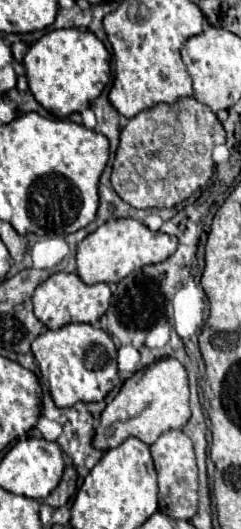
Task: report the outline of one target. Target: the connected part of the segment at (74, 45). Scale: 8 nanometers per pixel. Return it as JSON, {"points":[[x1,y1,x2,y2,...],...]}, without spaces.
{"points":[[50,30,24,56,30,92,54,118,68,118,74,112,82,112,90,106,94,98,100,96,100,92,110,80,108,58,110,54,104,44,88,30]]}

